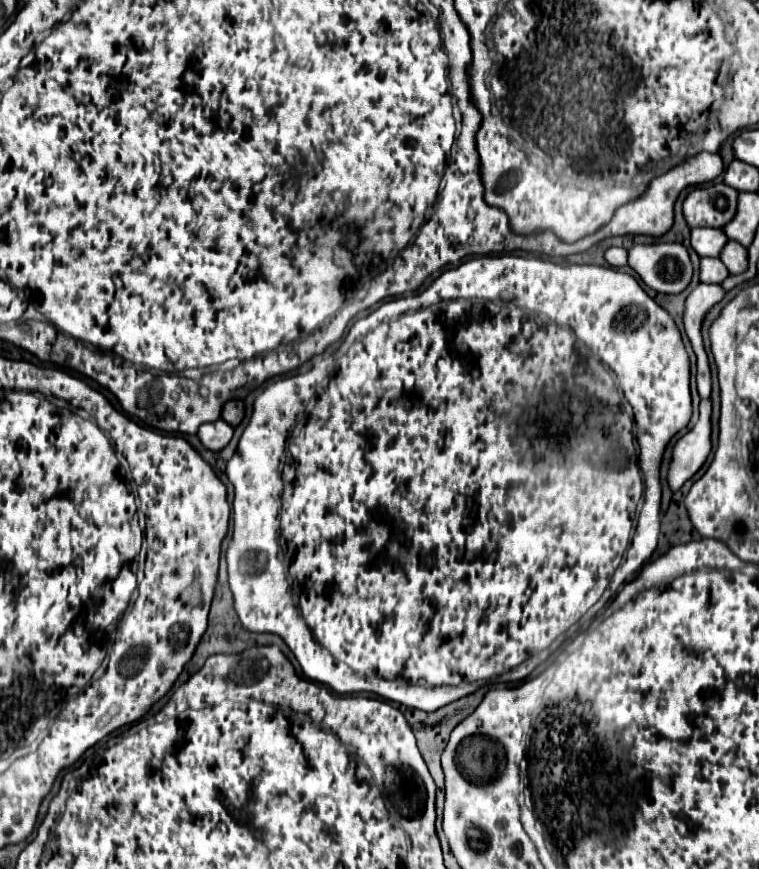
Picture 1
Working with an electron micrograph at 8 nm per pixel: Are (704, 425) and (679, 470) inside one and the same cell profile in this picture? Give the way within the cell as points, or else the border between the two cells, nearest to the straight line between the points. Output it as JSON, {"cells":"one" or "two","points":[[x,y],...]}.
{"cells":"one","points":[[692,447]]}

